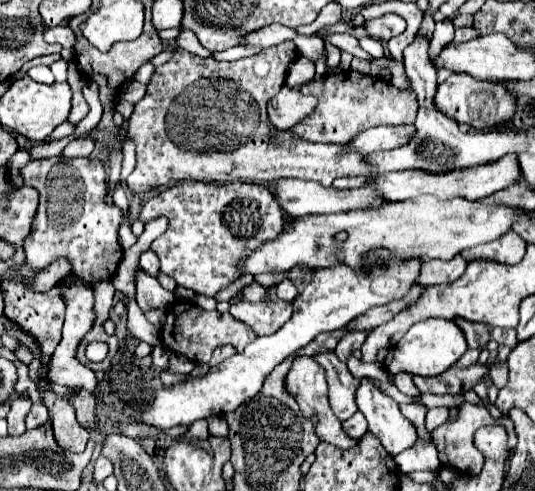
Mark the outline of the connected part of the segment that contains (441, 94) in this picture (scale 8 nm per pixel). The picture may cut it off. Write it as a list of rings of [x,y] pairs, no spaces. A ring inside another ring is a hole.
[[[451,74],[443,84],[439,84],[435,94],[437,108],[447,114],[449,118],[475,126],[479,130],[491,130],[507,124],[517,108],[519,108],[519,96],[513,92],[507,92],[505,82],[487,82],[487,80],[475,80],[475,76],[463,74]]]

